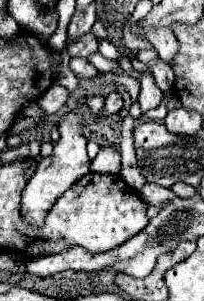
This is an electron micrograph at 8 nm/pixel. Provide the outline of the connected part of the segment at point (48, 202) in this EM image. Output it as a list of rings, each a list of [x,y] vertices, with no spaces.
[[[76,108],[68,112],[60,122],[58,122],[58,132],[60,140],[54,142],[54,152],[48,158],[42,158],[38,162],[38,168],[34,176],[28,180],[24,192],[22,192],[22,216],[28,218],[30,224],[42,224],[42,218],[48,214],[50,206],[56,202],[58,196],[62,196],[78,178],[90,172],[90,158],[86,154],[86,136],[82,130],[82,112]]]

